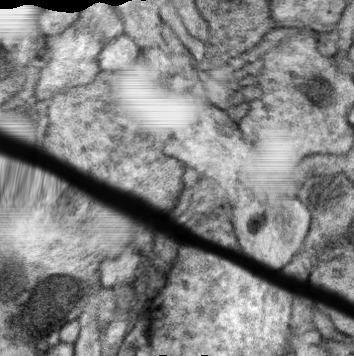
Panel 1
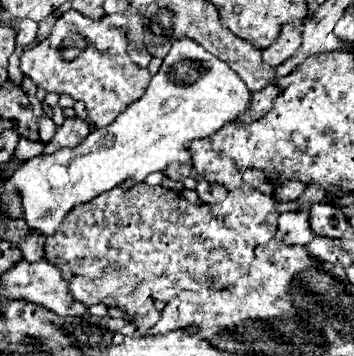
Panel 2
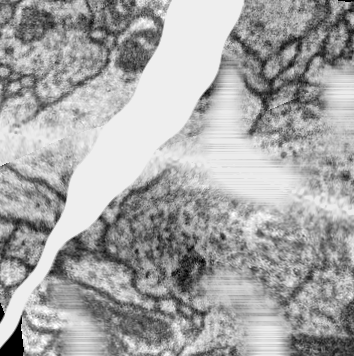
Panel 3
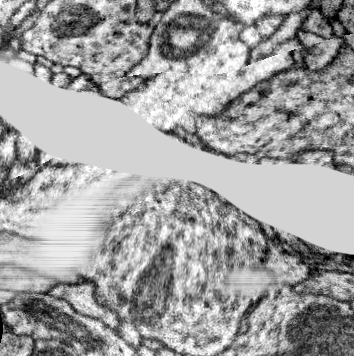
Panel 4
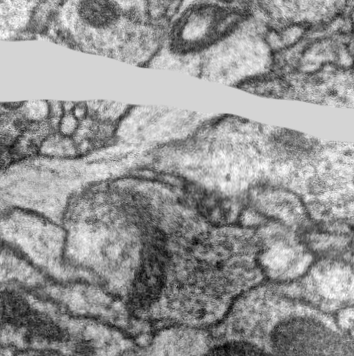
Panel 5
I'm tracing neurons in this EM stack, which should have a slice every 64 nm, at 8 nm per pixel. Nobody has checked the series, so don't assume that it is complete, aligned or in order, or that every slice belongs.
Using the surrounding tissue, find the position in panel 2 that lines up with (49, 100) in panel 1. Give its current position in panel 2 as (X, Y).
(76, 304)

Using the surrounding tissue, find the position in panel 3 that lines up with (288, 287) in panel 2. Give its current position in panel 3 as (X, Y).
(345, 312)

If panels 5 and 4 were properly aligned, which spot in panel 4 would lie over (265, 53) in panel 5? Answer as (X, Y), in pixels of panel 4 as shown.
(243, 52)

